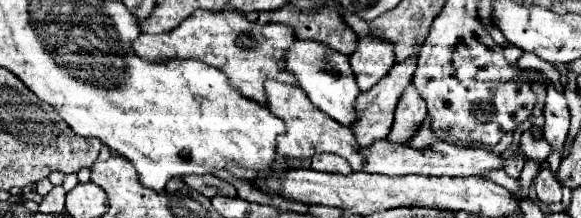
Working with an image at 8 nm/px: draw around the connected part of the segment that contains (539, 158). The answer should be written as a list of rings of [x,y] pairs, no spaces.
[[[524,130],[522,132],[522,138],[520,138],[518,152],[524,156],[524,160],[532,160],[532,162],[542,164],[552,154],[552,146],[544,138],[542,140],[534,140],[532,132],[530,130]]]

